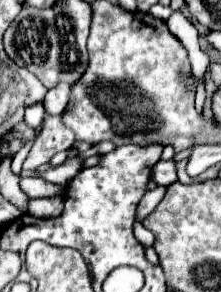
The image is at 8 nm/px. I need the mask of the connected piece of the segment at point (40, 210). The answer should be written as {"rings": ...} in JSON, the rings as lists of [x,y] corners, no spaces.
{"rings":[[[50,196],[50,198],[30,198],[28,202],[28,214],[36,218],[56,218],[64,210],[64,198],[62,196]]]}

